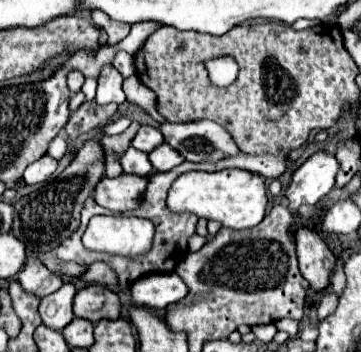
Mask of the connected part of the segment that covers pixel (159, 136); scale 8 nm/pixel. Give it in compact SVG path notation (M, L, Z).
M143 125L143 127L137 131L137 135L135 135L135 139L133 139L131 145L137 147L139 151L151 153L153 147L159 147L163 141L165 141L165 139L163 139L163 133L161 133L157 127Z

